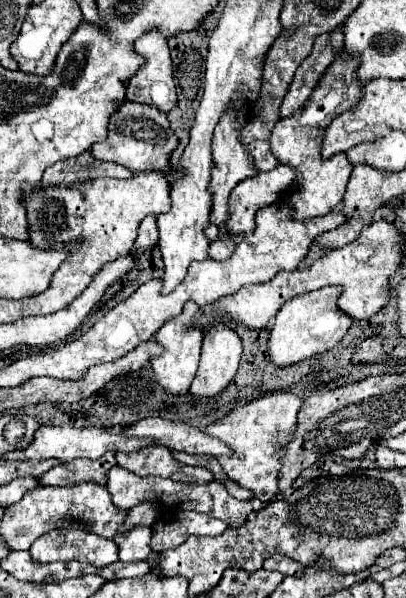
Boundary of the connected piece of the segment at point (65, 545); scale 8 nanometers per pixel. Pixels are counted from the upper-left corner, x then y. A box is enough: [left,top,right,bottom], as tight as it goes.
[30,530,118,568]

